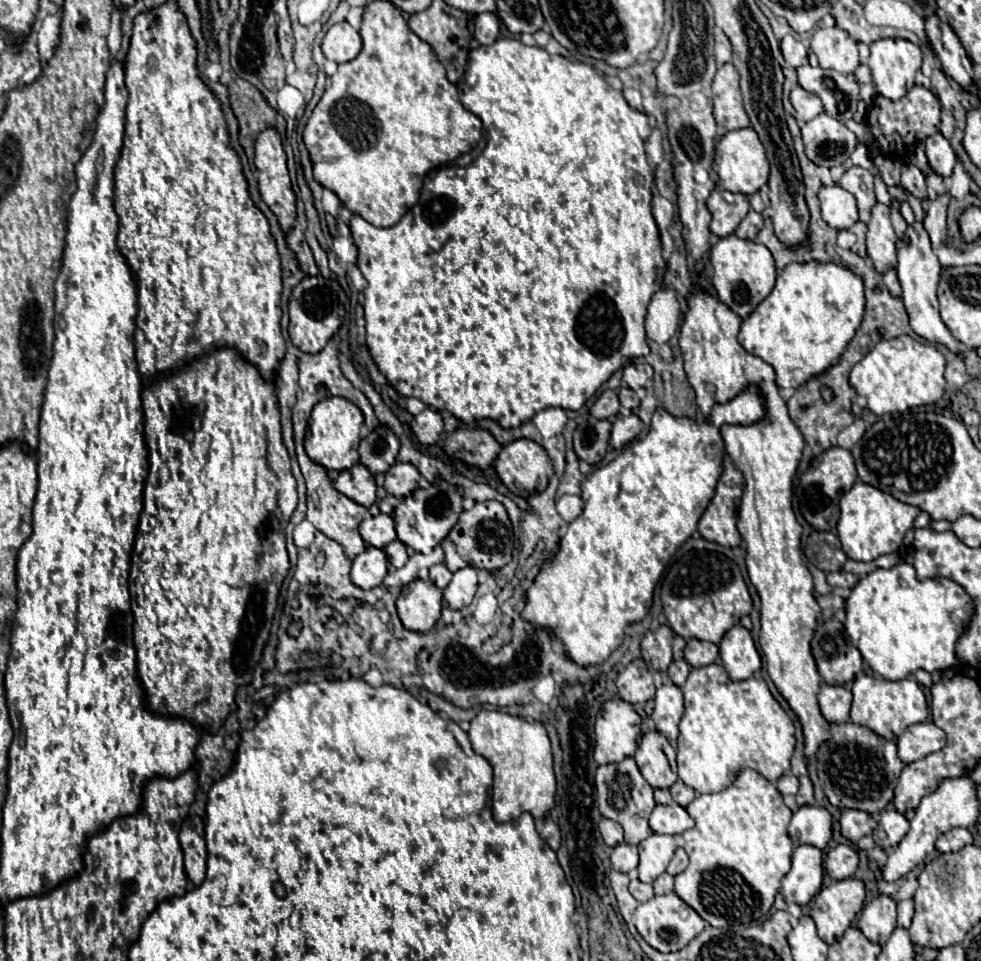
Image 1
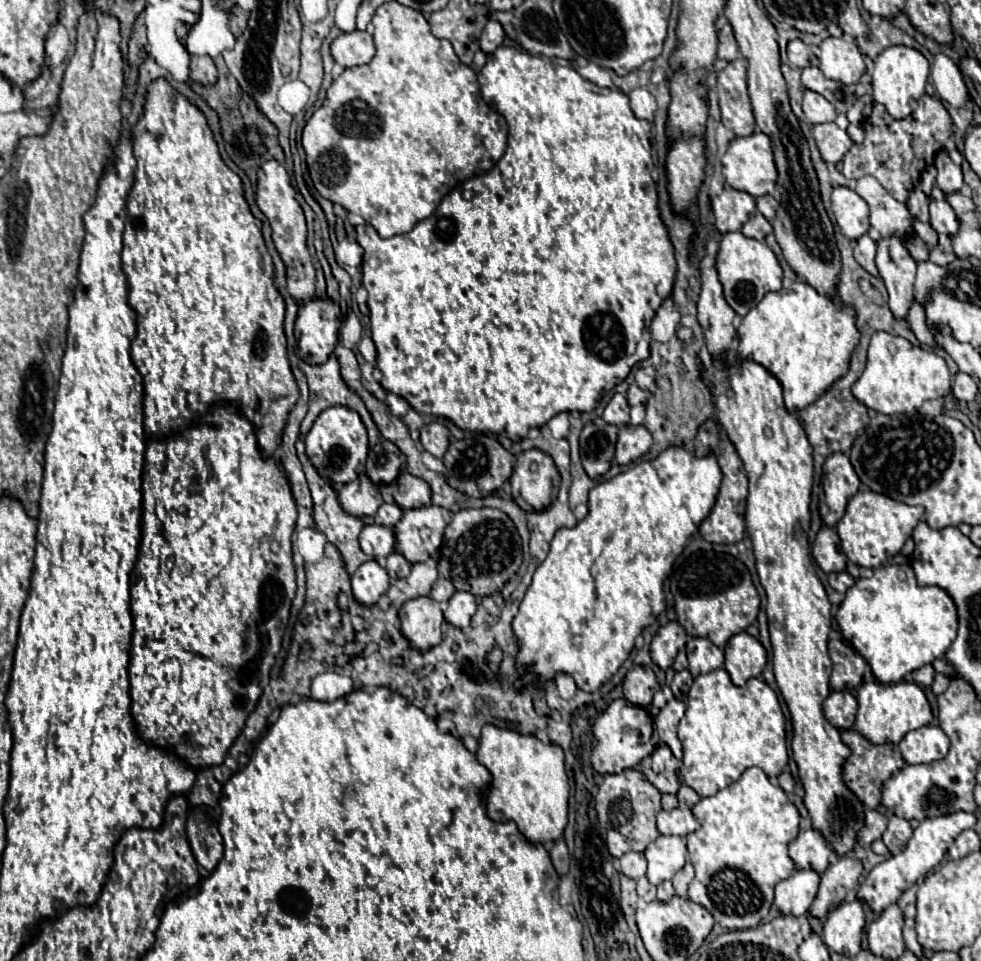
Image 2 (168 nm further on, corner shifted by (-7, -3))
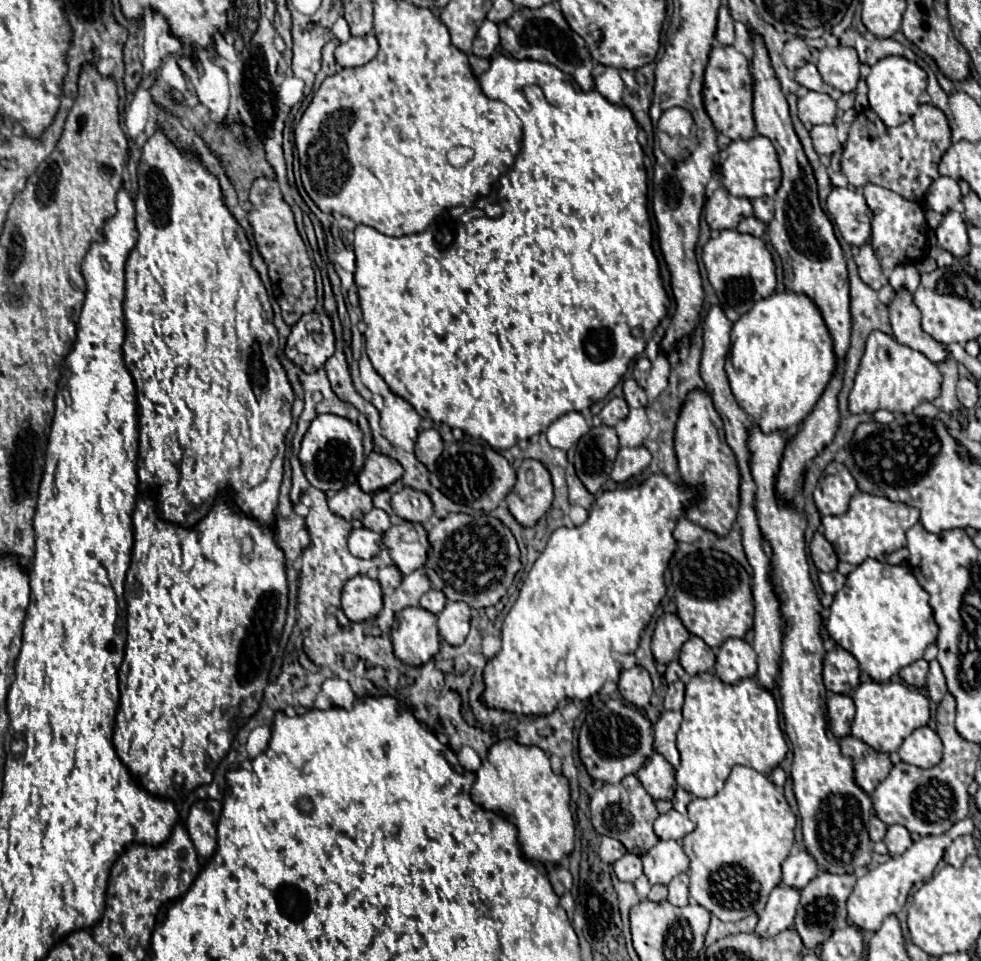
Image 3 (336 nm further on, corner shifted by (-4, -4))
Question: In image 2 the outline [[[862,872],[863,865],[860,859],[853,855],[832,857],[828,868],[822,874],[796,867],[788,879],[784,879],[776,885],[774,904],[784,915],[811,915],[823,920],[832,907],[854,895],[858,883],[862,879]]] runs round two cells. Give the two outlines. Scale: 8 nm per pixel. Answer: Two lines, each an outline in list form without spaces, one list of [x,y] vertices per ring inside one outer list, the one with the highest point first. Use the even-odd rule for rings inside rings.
[[[853,855],[834,856],[821,874],[819,891],[811,903],[809,915],[826,918],[832,907],[854,895],[862,879],[863,865]]]
[[[795,868],[788,879],[776,885],[774,904],[784,915],[809,915],[811,903],[819,891],[821,874]]]

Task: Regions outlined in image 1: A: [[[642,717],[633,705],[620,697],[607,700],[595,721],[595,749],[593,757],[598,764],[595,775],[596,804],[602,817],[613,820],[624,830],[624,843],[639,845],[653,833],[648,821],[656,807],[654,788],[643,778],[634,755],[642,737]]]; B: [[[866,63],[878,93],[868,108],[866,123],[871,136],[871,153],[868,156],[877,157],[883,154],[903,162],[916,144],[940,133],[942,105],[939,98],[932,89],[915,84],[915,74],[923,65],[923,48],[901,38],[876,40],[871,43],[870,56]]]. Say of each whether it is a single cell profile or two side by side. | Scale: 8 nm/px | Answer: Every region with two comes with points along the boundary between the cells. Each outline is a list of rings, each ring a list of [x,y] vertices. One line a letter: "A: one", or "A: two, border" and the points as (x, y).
A: two, border (633, 757), (624, 757), (620, 761), (598, 765)
B: two, border (915, 85), (897, 100), (878, 95)

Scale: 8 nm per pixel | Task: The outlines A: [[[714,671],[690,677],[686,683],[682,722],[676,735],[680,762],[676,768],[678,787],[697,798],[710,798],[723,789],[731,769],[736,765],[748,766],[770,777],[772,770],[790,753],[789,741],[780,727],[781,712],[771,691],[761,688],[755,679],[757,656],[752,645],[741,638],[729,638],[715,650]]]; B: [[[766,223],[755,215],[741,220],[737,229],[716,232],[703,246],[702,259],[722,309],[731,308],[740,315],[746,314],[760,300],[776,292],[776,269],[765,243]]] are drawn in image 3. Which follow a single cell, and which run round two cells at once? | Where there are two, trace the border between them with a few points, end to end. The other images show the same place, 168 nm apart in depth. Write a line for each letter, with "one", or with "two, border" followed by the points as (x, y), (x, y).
A: two, border (713, 673), (725, 683), (731, 684), (737, 683), (745, 677), (754, 678)
B: two, border (736, 229), (750, 233), (764, 238)

